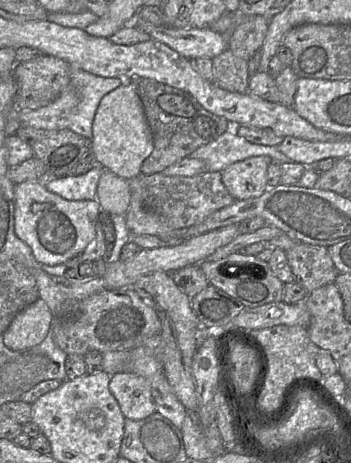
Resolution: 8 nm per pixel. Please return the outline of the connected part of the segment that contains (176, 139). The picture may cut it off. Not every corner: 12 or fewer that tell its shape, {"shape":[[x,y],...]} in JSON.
{"shape":[[135,86],[153,138],[142,174],[162,172],[232,128],[190,93]]}

